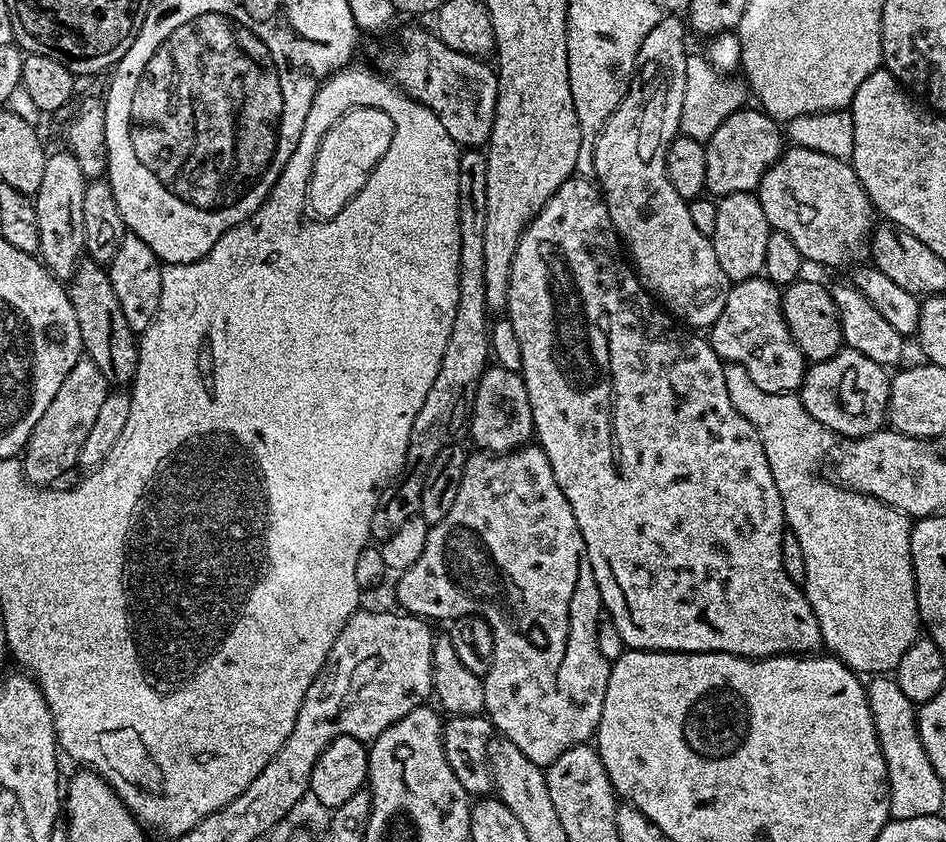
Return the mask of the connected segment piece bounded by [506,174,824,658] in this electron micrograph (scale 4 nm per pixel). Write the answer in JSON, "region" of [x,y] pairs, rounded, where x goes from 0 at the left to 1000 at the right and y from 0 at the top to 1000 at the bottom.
{"region":[[[607,207],[598,216],[594,216],[592,224],[577,240],[577,245],[564,260],[558,265],[548,292],[543,297],[543,311],[539,316],[539,333],[537,335],[537,365],[535,376],[541,384],[541,399],[545,403],[545,413],[550,417],[550,433],[548,441],[554,449],[556,468],[560,473],[560,487],[562,488],[562,506],[566,521],[571,533],[581,544],[581,558],[586,558],[586,568],[590,568],[590,577],[594,587],[598,587],[598,596],[603,596],[603,606],[607,606],[607,620],[611,620],[611,629],[615,629],[615,639],[619,644],[619,658],[624,663],[624,677],[628,677],[628,691],[632,696],[632,705],[637,726],[653,743],[653,753],[658,753],[661,766],[668,772],[684,772],[686,774],[771,774],[777,779],[792,781],[807,781],[809,779],[836,779],[838,777],[858,777],[870,766],[869,748],[860,724],[856,720],[850,700],[841,694],[831,682],[827,672],[827,639],[831,631],[829,621],[829,602],[822,577],[818,572],[818,563],[814,563],[814,549],[810,549],[810,534],[805,534],[805,525],[801,520],[801,511],[792,499],[784,496],[780,487],[776,487],[776,477],[772,477],[772,467],[767,464],[767,449],[765,448],[766,429],[752,411],[747,403],[744,404],[739,393],[716,382],[684,344],[677,337],[671,322],[662,312],[661,300],[658,298],[655,281],[647,270],[645,254],[638,240],[635,224],[625,213],[612,207]]]}

